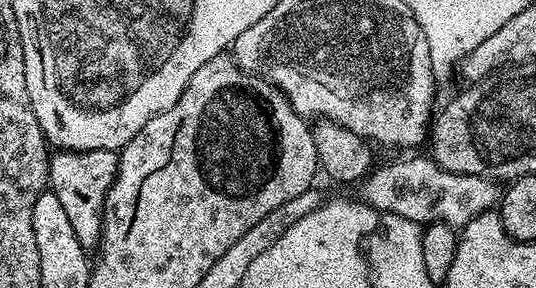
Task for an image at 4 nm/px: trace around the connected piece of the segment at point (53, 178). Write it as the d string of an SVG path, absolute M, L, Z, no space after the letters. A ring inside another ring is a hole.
M112 149L71 153L57 151L49 158L48 188L59 199L63 212L75 231L75 239L86 251L93 251L101 240L101 217L105 214L105 200L117 174L118 154Z

